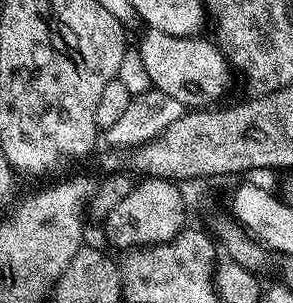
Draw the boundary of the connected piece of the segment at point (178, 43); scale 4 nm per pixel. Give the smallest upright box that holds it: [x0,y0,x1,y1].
[139,28,232,101]

